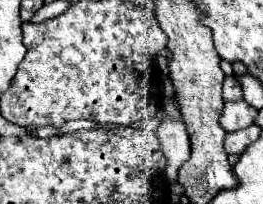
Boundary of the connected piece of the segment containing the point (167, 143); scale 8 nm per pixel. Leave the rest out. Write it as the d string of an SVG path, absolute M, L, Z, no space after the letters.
M166 116L162 118L162 124L156 134L160 140L160 150L168 160L164 172L170 182L176 182L178 168L190 158L190 136L186 124L180 118Z

